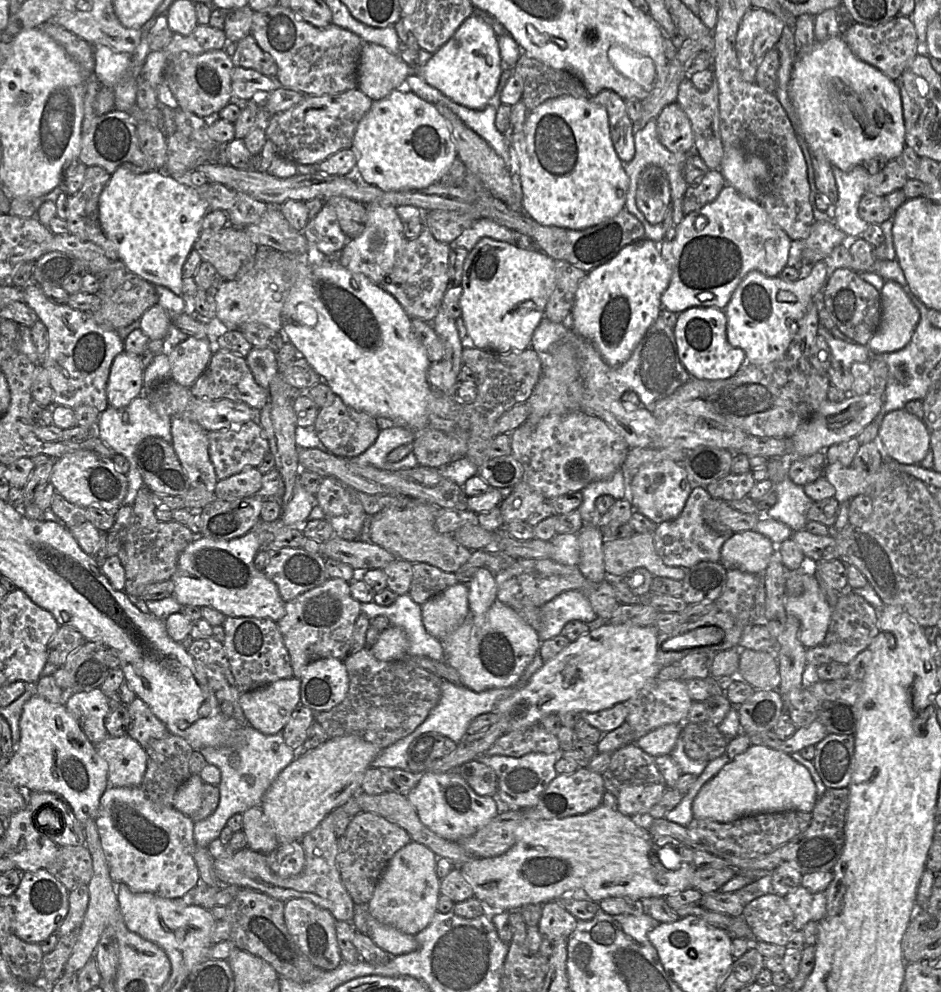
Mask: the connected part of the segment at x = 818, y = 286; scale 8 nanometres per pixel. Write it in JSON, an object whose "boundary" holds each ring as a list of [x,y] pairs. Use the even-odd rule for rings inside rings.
{"boundary":[[[819,261],[813,265],[811,273],[804,279],[794,282],[782,280],[779,276],[768,277],[759,271],[751,271],[734,291],[726,309],[727,317],[727,340],[735,348],[744,351],[746,360],[750,364],[767,364],[785,357],[792,343],[802,318],[809,309],[809,305],[816,295],[823,291],[827,281],[827,266],[825,261]],[[781,291],[792,293],[796,297],[794,302],[779,302],[777,295]]]}

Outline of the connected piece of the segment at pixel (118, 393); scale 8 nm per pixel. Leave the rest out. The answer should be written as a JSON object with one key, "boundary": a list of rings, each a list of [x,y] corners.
{"boundary":[[[126,351],[118,354],[111,365],[106,387],[108,405],[124,408],[143,394],[143,373],[139,355]]]}

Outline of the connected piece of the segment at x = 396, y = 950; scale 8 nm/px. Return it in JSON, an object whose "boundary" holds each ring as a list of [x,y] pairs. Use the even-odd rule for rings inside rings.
{"boundary":[[[367,910],[368,935],[372,941],[384,951],[398,956],[416,950],[418,943],[415,935],[406,934],[400,930],[383,924],[374,919]]]}

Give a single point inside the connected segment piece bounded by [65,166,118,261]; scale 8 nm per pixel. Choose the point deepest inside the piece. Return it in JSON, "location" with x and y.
{"location":[83,215]}

